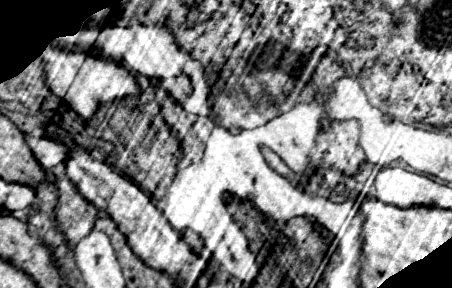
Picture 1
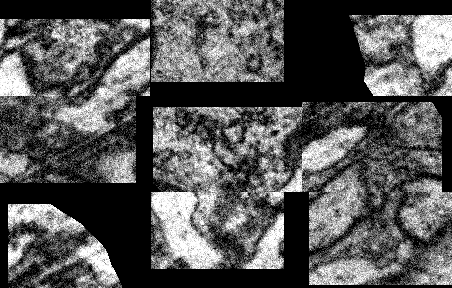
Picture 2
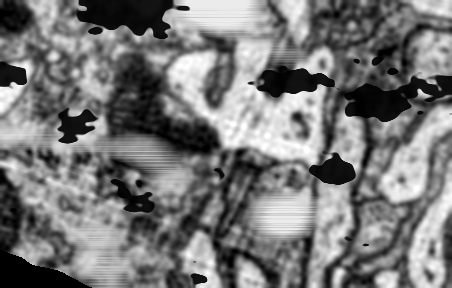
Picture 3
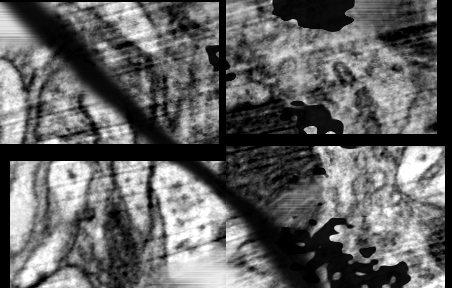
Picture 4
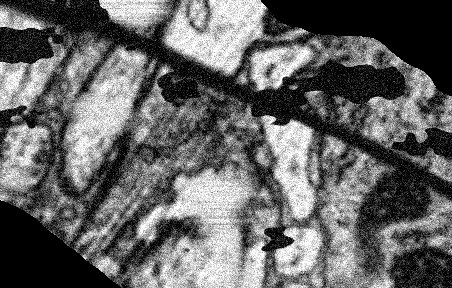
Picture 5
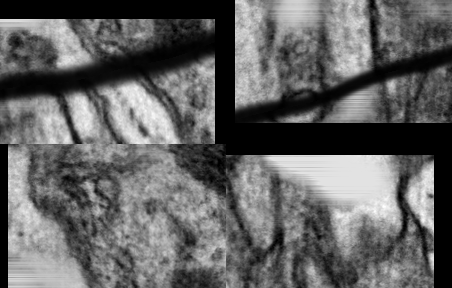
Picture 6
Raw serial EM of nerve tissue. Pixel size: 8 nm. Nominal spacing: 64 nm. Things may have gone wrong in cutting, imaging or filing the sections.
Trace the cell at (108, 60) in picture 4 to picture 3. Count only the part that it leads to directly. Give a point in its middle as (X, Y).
(253, 285)

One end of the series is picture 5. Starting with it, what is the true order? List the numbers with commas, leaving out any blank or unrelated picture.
5, 6, 2, 1, 3, 4

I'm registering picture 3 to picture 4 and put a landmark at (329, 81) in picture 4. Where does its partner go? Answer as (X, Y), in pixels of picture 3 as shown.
(67, 165)

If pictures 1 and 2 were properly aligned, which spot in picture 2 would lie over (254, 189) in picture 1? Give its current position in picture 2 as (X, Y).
(107, 109)

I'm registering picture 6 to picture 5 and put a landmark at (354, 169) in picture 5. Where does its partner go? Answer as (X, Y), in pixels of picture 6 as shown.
(138, 285)

